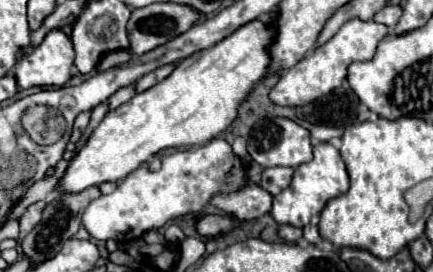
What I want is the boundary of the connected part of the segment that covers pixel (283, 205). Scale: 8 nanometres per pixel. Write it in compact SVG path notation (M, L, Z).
M321 142L313 146L313 160L297 166L293 172L291 184L273 198L271 216L277 224L291 224L291 226L303 228L311 222L313 216L319 216L319 212L331 198L345 194L347 188L349 188L349 176L339 156L339 150L329 142Z

